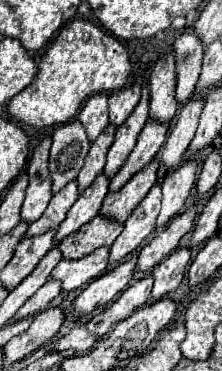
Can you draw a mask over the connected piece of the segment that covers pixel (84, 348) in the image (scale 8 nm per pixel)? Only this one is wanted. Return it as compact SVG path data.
M76 326L76 328L72 328L66 336L58 338L58 340L54 342L54 350L56 350L56 352L74 350L76 354L84 354L84 352L88 352L88 350L92 348L92 344L94 344L96 340L98 340L96 336L92 336L92 334L86 332L86 326Z

